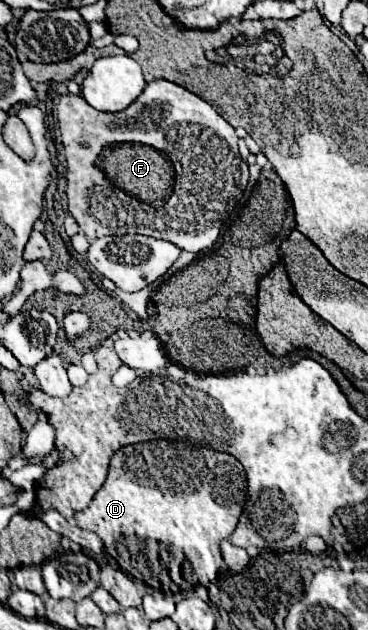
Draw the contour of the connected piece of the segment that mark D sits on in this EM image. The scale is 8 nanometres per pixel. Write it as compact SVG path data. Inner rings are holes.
M154 439L120 447L110 459L106 483L92 503L74 517L78 527L100 535L100 539L108 535L114 541L116 535L124 535L134 561L146 563L136 535L160 543L168 541L172 560L179 561L176 555L182 553L184 560L192 563L194 586L207 586L218 581L224 565L220 541L236 529L244 503L246 473L236 457L186 441Z

